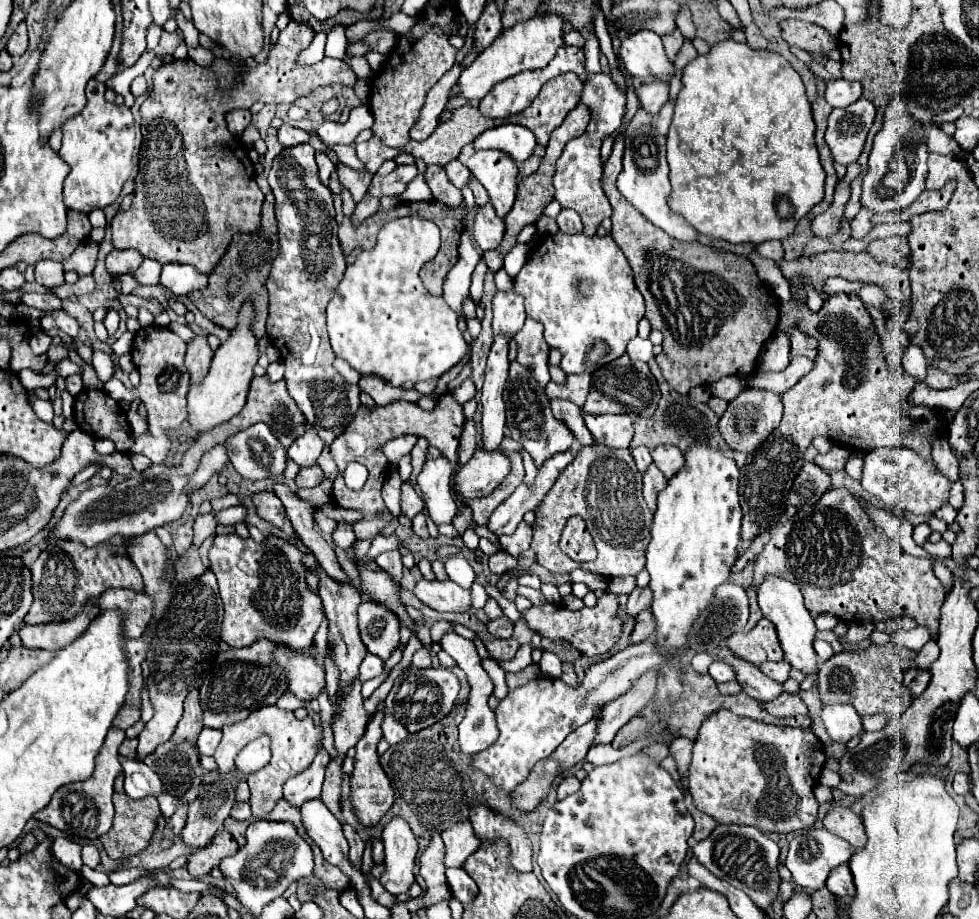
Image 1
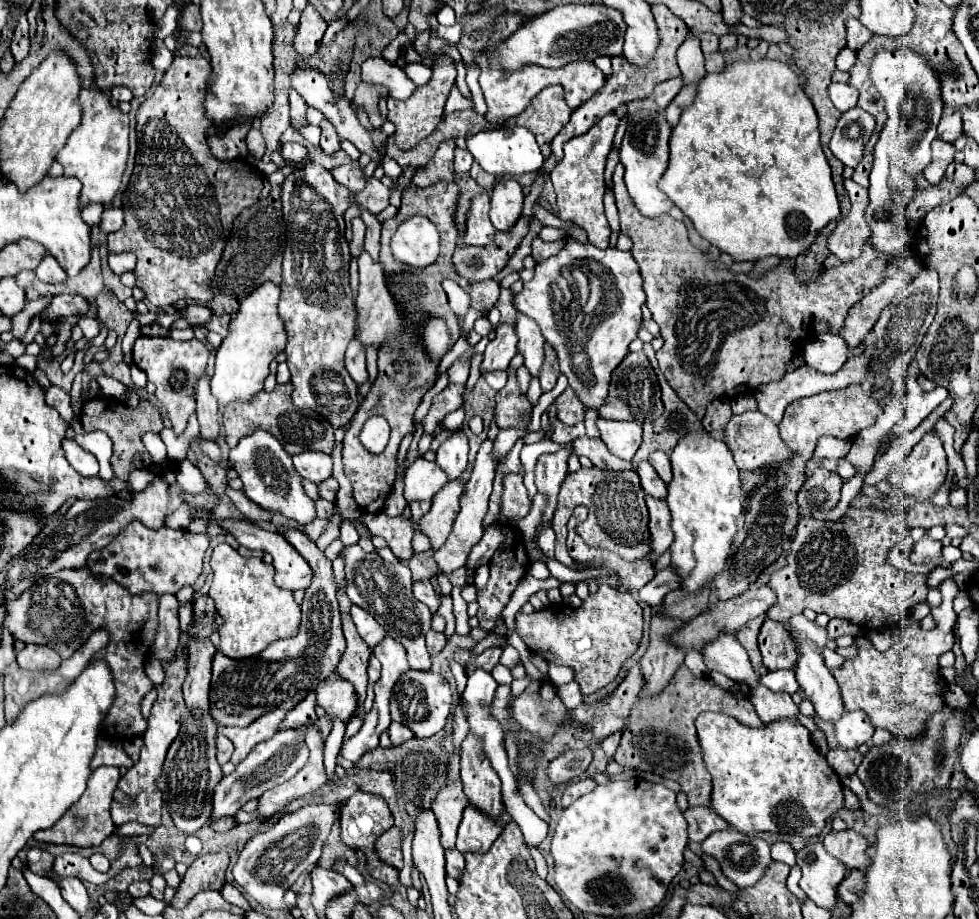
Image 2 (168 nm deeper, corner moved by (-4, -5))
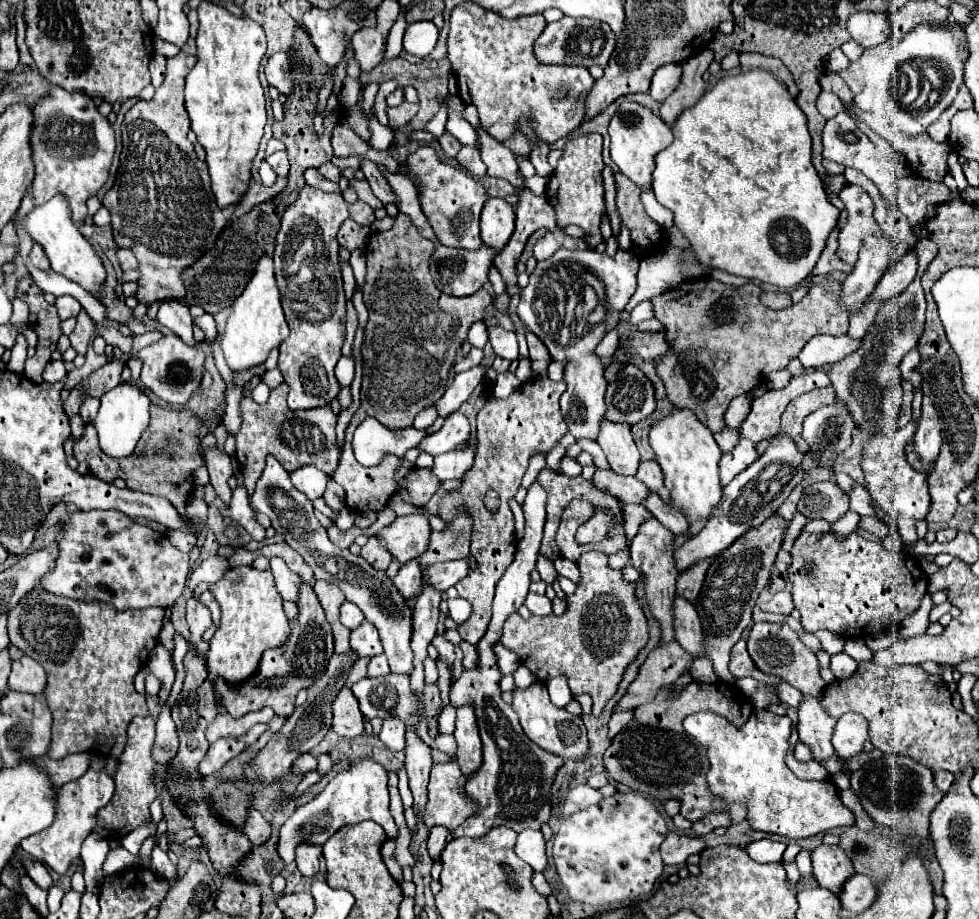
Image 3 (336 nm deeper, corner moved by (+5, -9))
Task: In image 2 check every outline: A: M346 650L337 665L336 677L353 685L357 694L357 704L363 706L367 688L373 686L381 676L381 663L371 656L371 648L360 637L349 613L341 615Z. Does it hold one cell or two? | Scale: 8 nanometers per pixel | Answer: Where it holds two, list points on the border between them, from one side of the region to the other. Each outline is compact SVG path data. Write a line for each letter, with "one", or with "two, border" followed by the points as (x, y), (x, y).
A: two, border (370, 655), (366, 667), (369, 685)

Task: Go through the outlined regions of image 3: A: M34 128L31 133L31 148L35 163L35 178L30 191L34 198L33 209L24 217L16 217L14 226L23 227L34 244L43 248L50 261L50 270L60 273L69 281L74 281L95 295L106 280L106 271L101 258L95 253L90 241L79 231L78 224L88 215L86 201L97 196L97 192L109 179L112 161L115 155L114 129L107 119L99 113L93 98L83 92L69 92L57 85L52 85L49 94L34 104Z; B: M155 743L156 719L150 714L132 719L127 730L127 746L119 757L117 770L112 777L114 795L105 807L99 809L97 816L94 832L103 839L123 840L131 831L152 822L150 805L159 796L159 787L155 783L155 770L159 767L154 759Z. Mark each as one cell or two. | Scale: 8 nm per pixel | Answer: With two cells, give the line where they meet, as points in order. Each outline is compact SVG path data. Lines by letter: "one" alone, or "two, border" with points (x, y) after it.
A: two, border (35, 206), (60, 192), (69, 201), (71, 217), (77, 224)
B: one

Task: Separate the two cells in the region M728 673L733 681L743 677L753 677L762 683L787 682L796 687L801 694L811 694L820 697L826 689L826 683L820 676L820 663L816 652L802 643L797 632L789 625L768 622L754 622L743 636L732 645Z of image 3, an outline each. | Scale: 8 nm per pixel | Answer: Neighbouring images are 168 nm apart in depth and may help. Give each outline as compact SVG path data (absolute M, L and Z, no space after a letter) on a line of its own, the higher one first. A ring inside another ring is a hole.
M754 622L749 630L747 650L761 672L781 678L792 687L799 689L801 694L822 696L826 683L820 676L820 663L816 652L802 643L797 632L790 629L789 625L768 622Z
M745 630L743 636L732 645L730 650L730 661L728 663L728 673L732 675L733 681L743 679L743 677L753 677L756 681L762 683L782 682L781 678L766 675L757 668L753 659L747 650L747 638L750 630Z

